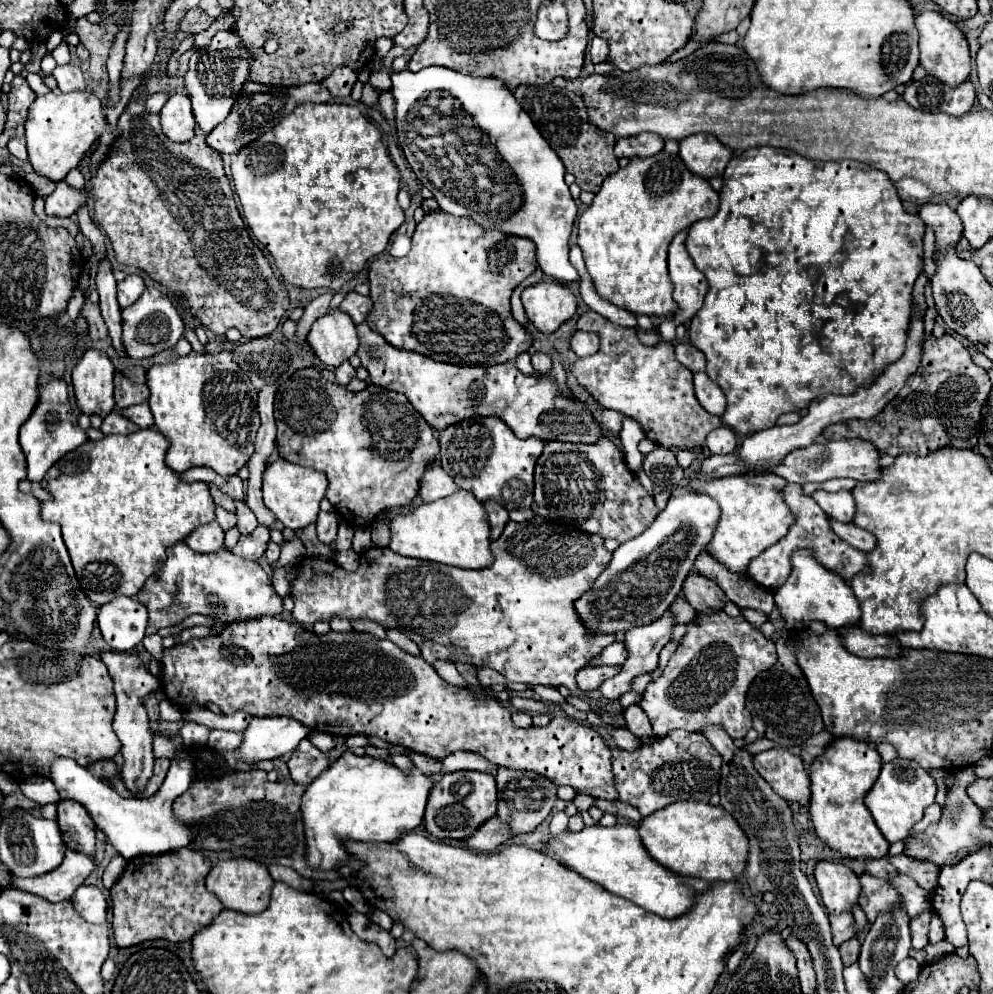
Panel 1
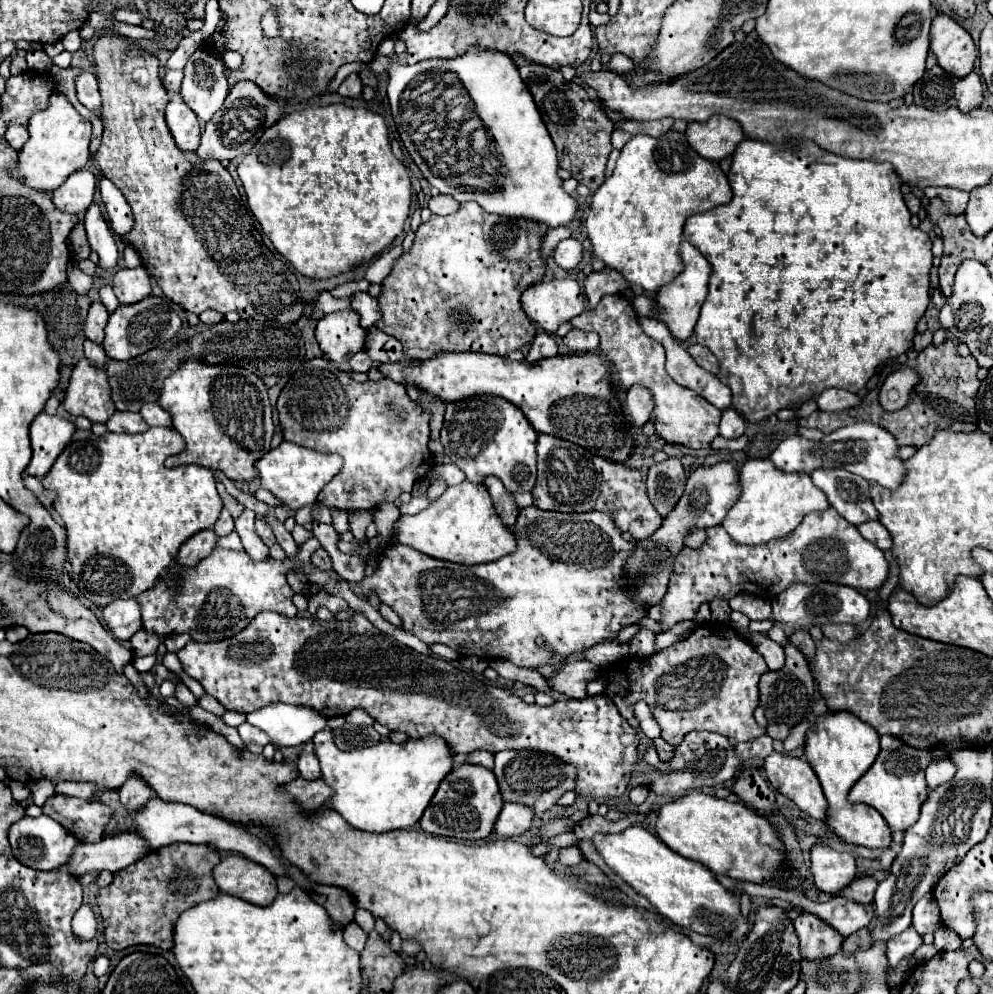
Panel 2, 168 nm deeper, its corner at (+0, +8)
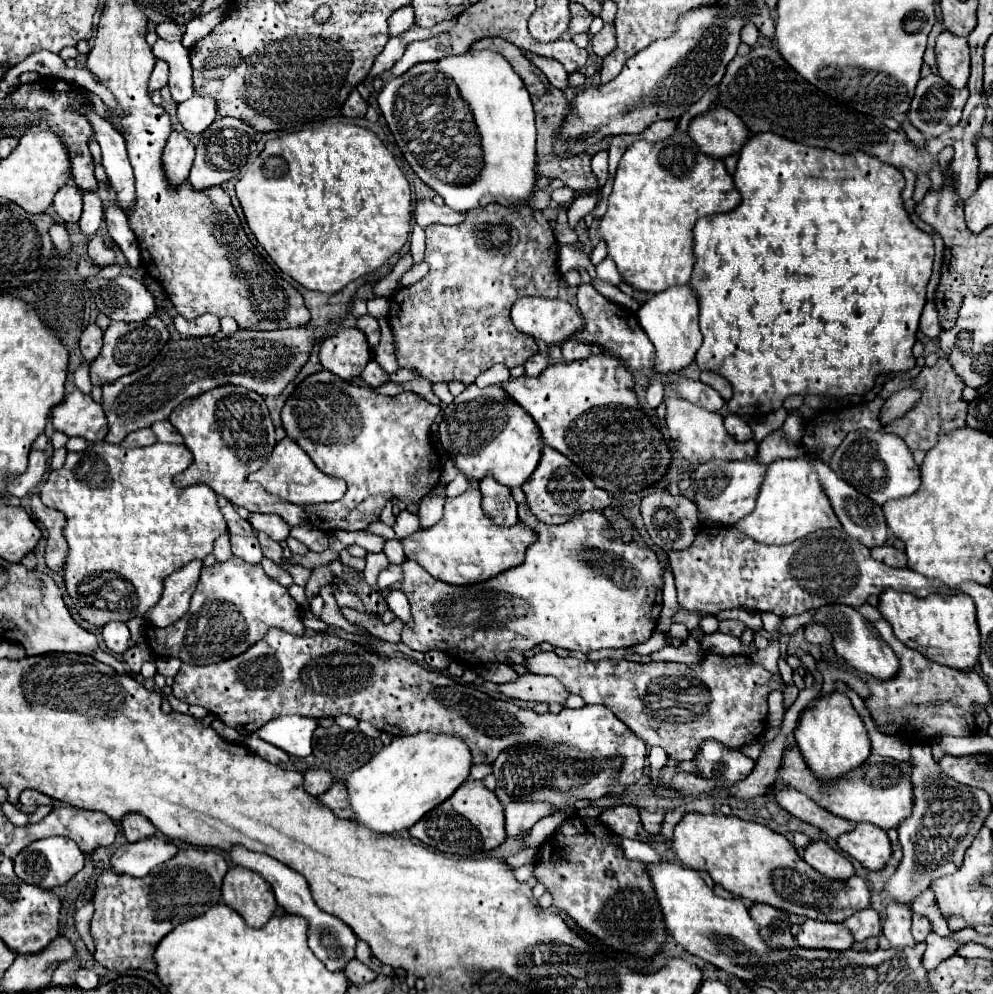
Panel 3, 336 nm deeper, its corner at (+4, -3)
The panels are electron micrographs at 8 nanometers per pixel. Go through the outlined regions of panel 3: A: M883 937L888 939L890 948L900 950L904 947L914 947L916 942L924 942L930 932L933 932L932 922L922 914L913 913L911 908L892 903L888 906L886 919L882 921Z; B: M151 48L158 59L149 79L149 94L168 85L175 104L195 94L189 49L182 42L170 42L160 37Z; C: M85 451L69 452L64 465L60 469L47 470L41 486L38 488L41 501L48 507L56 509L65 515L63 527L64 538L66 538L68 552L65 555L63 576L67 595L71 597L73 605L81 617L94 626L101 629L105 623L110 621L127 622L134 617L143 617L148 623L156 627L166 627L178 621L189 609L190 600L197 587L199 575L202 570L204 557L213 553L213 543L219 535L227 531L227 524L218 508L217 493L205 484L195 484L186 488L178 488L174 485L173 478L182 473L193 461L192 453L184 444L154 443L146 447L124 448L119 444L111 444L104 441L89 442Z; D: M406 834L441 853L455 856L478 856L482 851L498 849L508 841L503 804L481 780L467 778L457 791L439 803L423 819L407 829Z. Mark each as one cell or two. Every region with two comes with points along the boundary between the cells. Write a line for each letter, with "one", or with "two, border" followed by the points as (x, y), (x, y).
A: two, border (913, 913), (910, 917), (910, 931), (913, 938), (917, 941)
B: two, border (158, 59), (162, 59), (168, 66), (167, 84)
C: two, border (201, 560), (194, 558), (174, 570), (163, 581), (162, 591), (157, 603), (144, 617)
D: one

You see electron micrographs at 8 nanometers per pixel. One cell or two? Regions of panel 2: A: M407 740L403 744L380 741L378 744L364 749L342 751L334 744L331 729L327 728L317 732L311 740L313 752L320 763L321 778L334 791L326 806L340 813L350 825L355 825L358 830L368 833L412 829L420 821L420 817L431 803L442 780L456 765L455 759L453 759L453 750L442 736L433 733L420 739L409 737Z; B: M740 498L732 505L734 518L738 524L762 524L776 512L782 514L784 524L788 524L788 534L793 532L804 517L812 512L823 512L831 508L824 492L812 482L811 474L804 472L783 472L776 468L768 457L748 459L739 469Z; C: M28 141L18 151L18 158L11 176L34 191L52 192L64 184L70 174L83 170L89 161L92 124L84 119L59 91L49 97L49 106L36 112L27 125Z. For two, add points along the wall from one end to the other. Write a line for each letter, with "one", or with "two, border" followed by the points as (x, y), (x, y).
A: one
B: one
C: one

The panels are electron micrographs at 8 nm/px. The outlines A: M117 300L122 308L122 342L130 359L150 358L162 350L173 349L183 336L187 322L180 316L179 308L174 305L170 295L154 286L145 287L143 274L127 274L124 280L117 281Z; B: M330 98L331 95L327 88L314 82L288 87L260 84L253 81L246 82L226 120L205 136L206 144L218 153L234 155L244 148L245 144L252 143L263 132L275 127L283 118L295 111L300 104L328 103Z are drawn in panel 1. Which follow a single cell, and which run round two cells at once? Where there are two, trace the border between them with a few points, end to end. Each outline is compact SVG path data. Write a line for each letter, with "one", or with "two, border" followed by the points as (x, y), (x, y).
A: two, border (145, 287), (132, 303), (122, 308)
B: one

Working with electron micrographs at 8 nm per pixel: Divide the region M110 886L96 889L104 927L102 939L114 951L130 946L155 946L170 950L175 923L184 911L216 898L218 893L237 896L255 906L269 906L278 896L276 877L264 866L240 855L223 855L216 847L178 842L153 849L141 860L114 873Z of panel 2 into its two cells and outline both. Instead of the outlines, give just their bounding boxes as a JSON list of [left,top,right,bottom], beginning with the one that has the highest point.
[[95,842,222,952],[213,853,279,906]]

